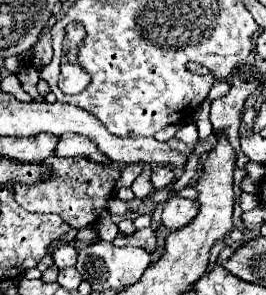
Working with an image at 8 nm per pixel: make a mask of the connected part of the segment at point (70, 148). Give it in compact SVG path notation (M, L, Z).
M62 135L60 143L56 147L58 157L86 157L94 163L112 163L112 159L104 157L100 149L96 149L96 143L82 135Z

